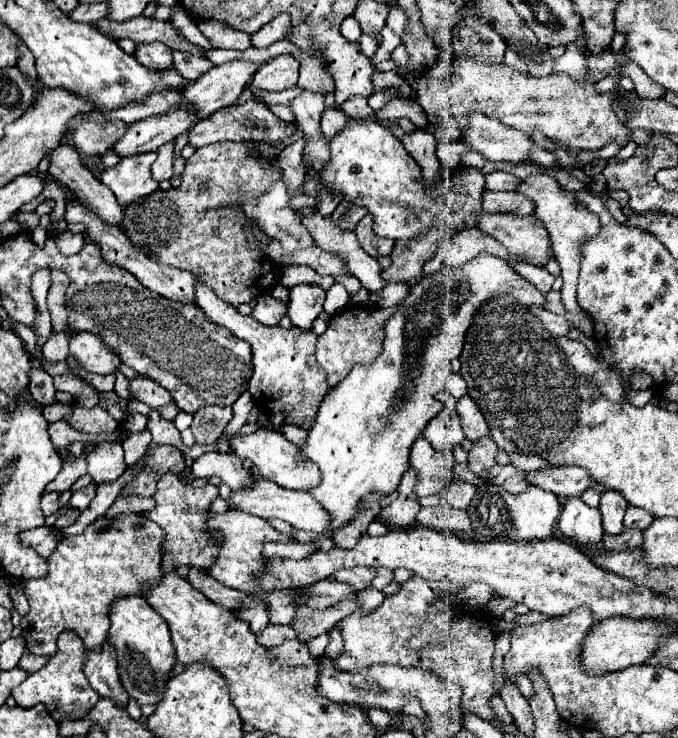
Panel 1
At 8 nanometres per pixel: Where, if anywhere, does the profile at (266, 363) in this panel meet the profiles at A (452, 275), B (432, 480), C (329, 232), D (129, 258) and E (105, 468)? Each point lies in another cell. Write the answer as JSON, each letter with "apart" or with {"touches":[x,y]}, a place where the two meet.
{"A":{"touches":[318,408]},"B":"apart","C":"apart","D":{"touches":[195,290]},"E":"apart"}

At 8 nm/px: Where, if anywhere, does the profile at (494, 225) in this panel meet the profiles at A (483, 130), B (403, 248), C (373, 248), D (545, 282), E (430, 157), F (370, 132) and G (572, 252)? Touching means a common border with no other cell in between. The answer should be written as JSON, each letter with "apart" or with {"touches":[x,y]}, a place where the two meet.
{"A":"apart","B":"apart","C":"apart","D":{"touches":[530,263]},"E":"apart","F":{"touches":[477,218]},"G":{"touches":[547,233]}}

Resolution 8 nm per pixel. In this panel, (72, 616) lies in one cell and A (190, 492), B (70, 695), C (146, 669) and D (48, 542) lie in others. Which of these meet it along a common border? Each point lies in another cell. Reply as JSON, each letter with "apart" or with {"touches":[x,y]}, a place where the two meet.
{"A":{"touches":[162,540]},"B":{"touches":[74,633]},"C":{"touches":[112,604]},"D":{"touches":[56,548]}}

